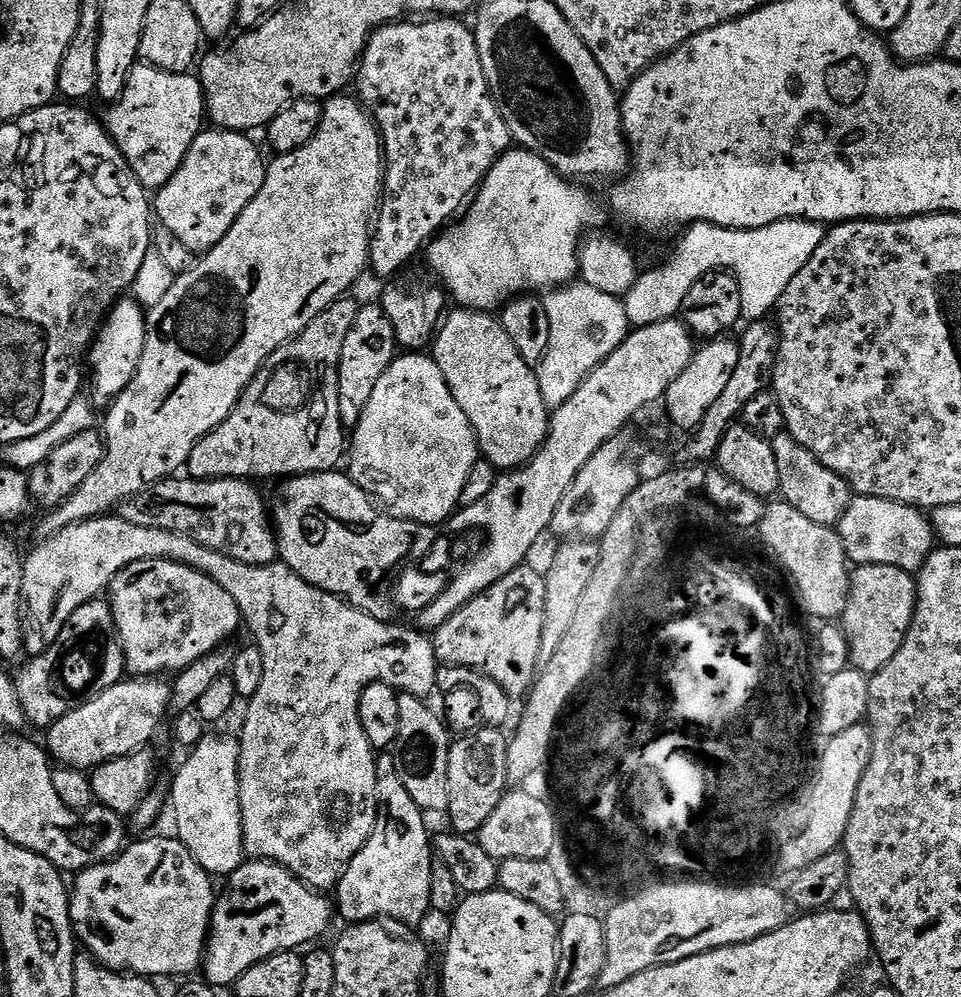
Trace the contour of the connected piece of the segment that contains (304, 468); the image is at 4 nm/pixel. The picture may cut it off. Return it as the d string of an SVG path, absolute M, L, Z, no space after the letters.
M341 298L335 304L331 304L326 311L318 314L318 318L314 318L314 322L310 322L310 326L306 326L306 330L302 330L302 334L298 334L294 340L289 340L277 352L270 354L270 358L260 367L258 374L250 382L250 386L246 386L242 398L236 403L231 414L214 431L203 436L194 446L186 465L187 475L191 479L246 480L249 482L278 479L277 481L279 481L281 478L305 476L315 472L331 472L341 467L346 456L346 429L338 414L338 362L342 358L342 342L346 342L346 334L350 334L350 326L354 326L354 318L360 309L360 304L357 301L354 302L348 299Z

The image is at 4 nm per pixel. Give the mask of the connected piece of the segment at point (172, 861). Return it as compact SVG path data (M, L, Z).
M149 835L147 838L140 838L140 841L138 841L137 844L129 843L127 847L125 847L124 851L120 853L119 856L116 856L112 860L106 861L104 864L96 864L93 866L93 868L87 868L85 872L79 873L79 875L77 875L75 879L73 879L76 881L74 882L71 881L70 914L72 915L72 926L74 929L74 935L77 941L79 941L79 943L83 945L83 947L84 944L86 947L88 947L85 948L87 955L91 956L92 959L95 960L97 964L103 964L105 968L111 968L113 972L123 972L125 974L131 974L134 976L143 976L145 978L157 978L156 976L184 976L180 978L188 978L191 977L188 975L190 975L191 972L195 970L195 968L197 971L197 969L199 969L204 962L204 954L208 942L208 933L212 927L212 909L214 907L214 892L212 896L212 884L214 884L214 880L213 877L209 876L208 871L205 868L200 867L199 862L197 862L197 860L194 859L194 857L192 857L192 855L190 854L190 850L186 850L186 846L180 840L177 840L175 838L169 838L169 840L167 840L167 838L164 836L152 836L152 837L151 836L152 835Z

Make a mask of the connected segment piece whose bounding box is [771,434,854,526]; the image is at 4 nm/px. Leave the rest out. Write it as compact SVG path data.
M773 436L771 442L774 458L778 462L778 492L783 503L794 506L794 510L804 515L807 522L818 522L821 526L839 525L854 495L848 484L841 476L834 474L834 470L822 466L822 462L818 462L818 458L814 458L814 454L810 454L810 450L806 450L806 446L798 443L793 436Z

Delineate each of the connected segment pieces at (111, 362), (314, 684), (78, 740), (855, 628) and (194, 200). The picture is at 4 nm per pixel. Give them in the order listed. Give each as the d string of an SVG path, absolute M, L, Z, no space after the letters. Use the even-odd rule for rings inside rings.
M121 298L112 306L111 312L104 317L104 322L97 332L92 347L86 357L87 367L92 367L92 392L90 399L93 405L107 406L130 386L134 374L138 370L138 362L142 358L142 350L146 342L148 321L146 312L135 299Z
M119 514L96 516L92 520L71 524L39 542L41 544L29 556L27 553L23 557L20 630L24 651L29 657L41 656L47 648L54 646L58 634L62 634L70 622L70 614L74 614L78 606L86 606L86 602L97 599L123 568L139 560L169 560L190 566L218 582L218 586L222 586L222 590L238 602L243 623L252 631L256 639L253 640L254 646L262 654L262 683L258 686L258 694L247 701L244 729L238 733L245 857L281 864L313 890L335 889L344 873L342 864L350 866L350 862L344 860L353 859L354 854L366 846L376 825L378 811L378 752L366 738L366 730L362 730L362 694L371 684L435 693L438 661L431 639L415 627L403 628L400 624L379 620L340 597L323 592L321 588L306 583L283 562L238 562L234 558L226 558L226 554L218 550L210 550L210 546L194 542L194 538L186 538L186 534L134 526ZM340 792L352 796L358 810L354 810L356 814L344 834L332 834L332 796Z
M125 678L47 729L46 751L57 765L81 770L129 756L153 743L152 735L159 730L164 715L169 715L171 702L172 685L167 679Z
M861 564L848 584L848 603L842 627L848 638L851 667L859 672L880 672L898 654L916 613L916 580L913 573L885 564Z
M201 130L194 138L190 150L186 150L186 158L182 158L182 166L170 178L168 184L163 184L154 196L154 216L160 219L159 223L182 246L186 246L189 252L193 254L203 254L208 252L217 244L226 238L230 226L246 210L246 206L262 190L262 182L268 173L266 160L260 157L260 152L256 149L256 144L252 141L251 135L243 132L225 132L223 130Z

